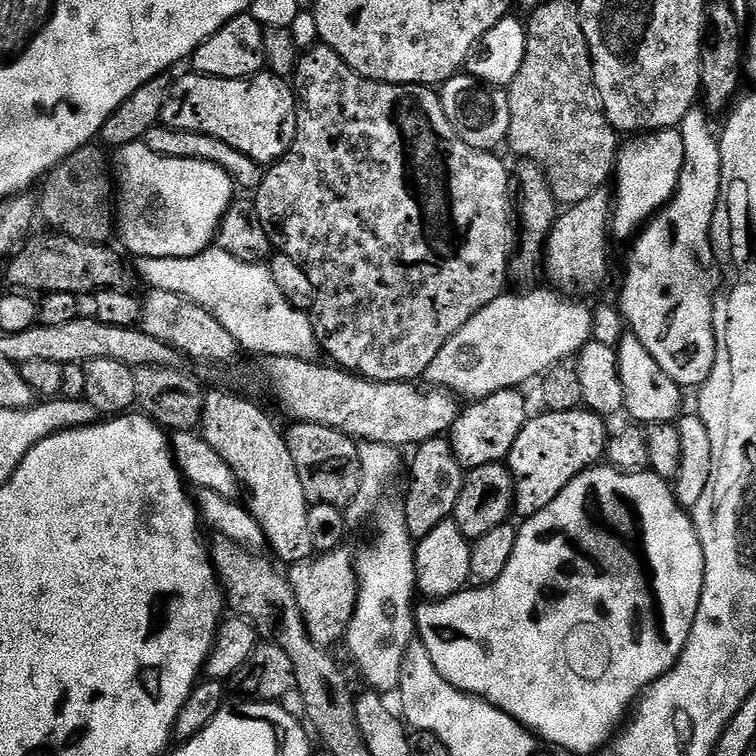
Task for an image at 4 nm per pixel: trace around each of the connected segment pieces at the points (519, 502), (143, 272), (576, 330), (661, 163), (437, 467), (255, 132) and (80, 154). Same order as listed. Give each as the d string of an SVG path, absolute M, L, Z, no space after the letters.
M581 406L569 412L547 412L532 416L511 447L506 467L516 487L515 515L527 519L550 506L566 486L587 468L595 468L605 459L610 431L605 417Z
M217 246L190 258L142 256L135 263L135 275L137 272L148 283L149 289L166 290L202 306L211 316L218 318L226 330L230 330L243 351L245 348L248 352L260 352L261 357L289 356L311 361L321 355L311 315L289 303L282 290L278 290L267 263L239 261Z
M543 287L521 291L524 292L521 296L502 294L478 310L478 314L470 317L466 326L438 350L438 358L430 362L426 373L427 383L457 398L465 396L465 401L471 402L498 390L520 388L530 378L563 360L573 359L593 339L593 309L579 304L576 301L579 299Z
M679 127L657 128L639 134L632 134L628 140L619 145L616 150L616 166L614 169L614 203L612 206L612 223L610 232L613 237L628 236L632 238L640 229L672 199L676 193L676 187L682 174L684 165L684 147L682 146L682 134Z
M435 436L415 445L412 456L412 481L408 484L408 497L402 501L404 525L413 541L419 542L434 530L434 526L449 519L456 511L456 499L464 485L465 469L456 461L451 439Z
M271 74L251 80L187 75L173 83L170 98L164 103L162 120L167 127L218 138L261 166L275 164L292 148L296 137L296 94L287 79Z
M91 144L75 151L56 168L49 172L43 183L42 194L38 198L38 210L41 216L49 223L51 229L59 230L65 236L76 240L86 241L87 244L104 244L111 234L113 237L116 228L114 209L114 182L110 171L110 164L106 162L103 152Z

